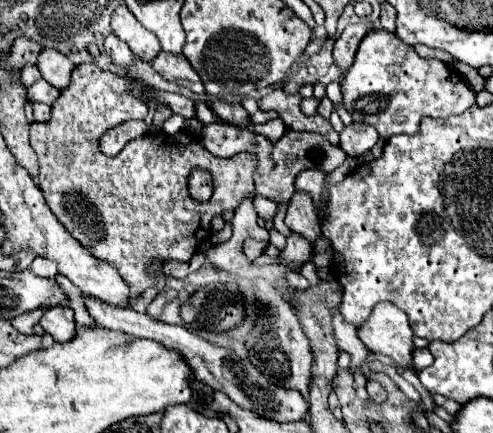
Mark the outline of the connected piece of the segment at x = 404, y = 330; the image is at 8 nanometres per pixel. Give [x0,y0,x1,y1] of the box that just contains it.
[357,302,413,366]

